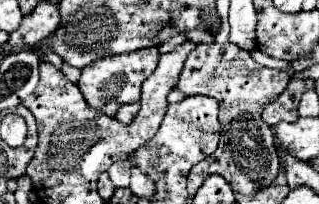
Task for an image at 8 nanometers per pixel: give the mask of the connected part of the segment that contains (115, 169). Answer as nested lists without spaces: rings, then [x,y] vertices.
[[[126,160],[122,162],[116,162],[108,168],[108,174],[110,174],[110,180],[114,182],[114,186],[122,186],[122,188],[128,188],[128,180],[130,180],[130,164]]]

